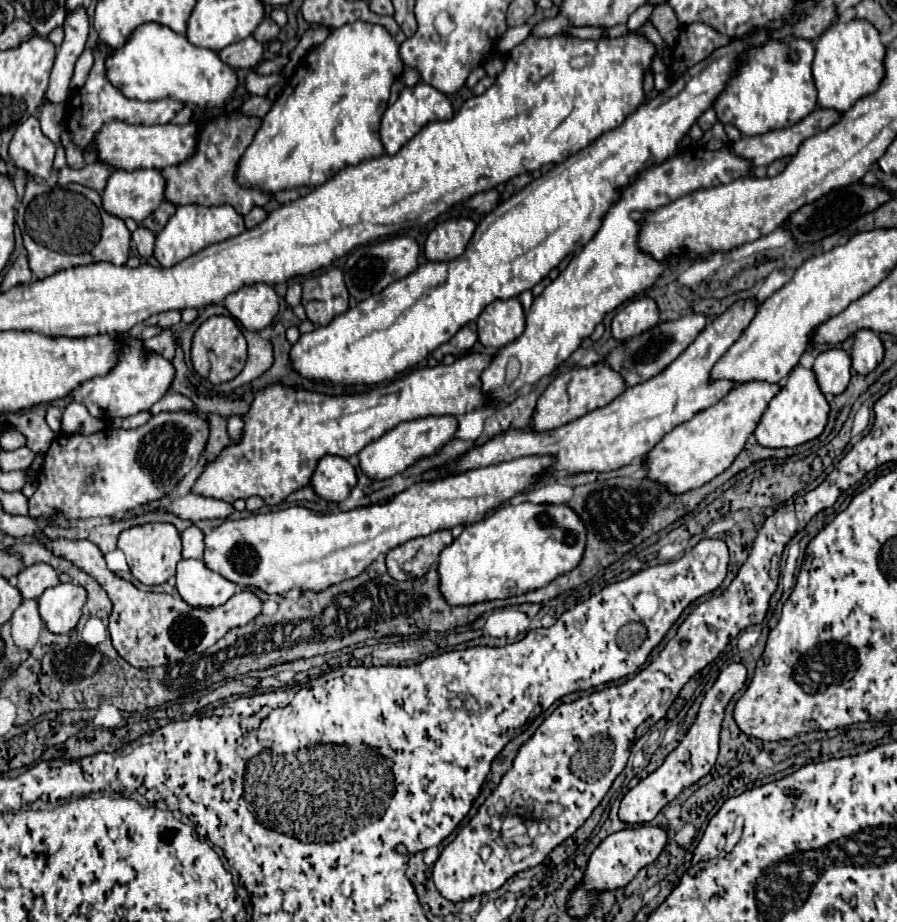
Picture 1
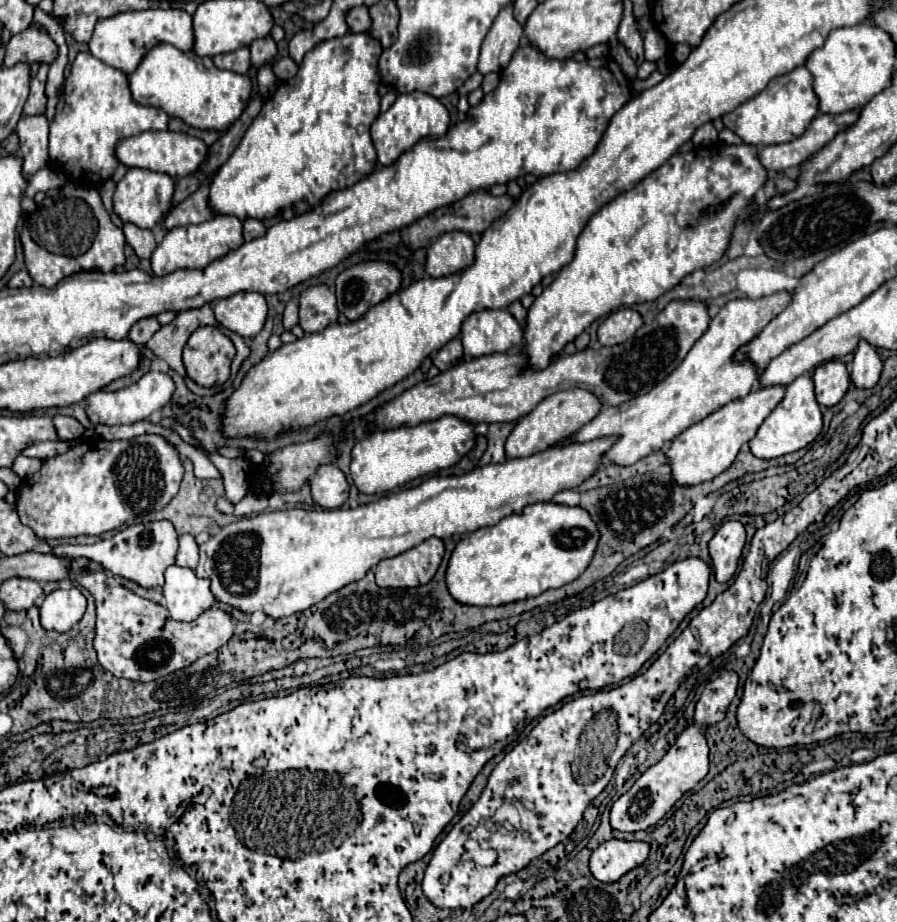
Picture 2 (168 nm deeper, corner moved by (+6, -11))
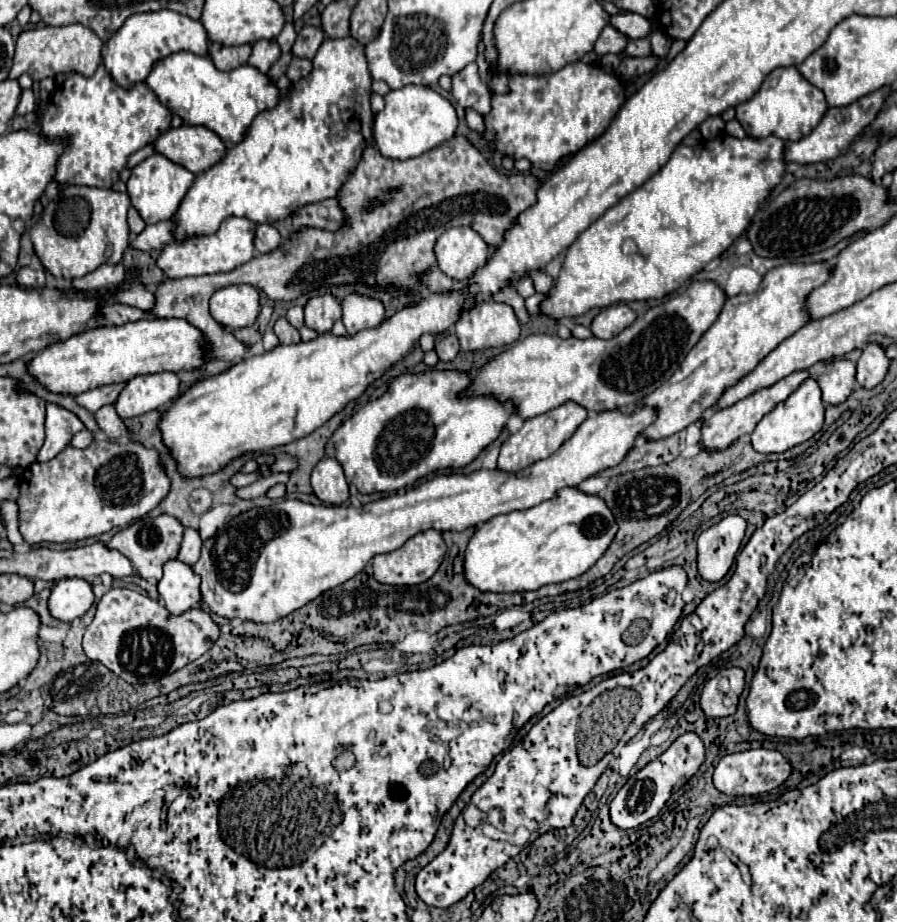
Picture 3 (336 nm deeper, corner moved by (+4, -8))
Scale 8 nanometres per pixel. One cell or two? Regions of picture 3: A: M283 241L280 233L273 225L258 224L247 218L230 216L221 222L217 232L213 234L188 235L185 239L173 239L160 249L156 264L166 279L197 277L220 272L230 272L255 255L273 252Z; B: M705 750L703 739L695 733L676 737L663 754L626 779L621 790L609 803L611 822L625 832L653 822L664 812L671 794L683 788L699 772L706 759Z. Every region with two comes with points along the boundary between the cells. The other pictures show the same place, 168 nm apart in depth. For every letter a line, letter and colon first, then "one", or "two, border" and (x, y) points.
A: two, border (256, 223), (253, 231), (253, 245), (257, 253)
B: one

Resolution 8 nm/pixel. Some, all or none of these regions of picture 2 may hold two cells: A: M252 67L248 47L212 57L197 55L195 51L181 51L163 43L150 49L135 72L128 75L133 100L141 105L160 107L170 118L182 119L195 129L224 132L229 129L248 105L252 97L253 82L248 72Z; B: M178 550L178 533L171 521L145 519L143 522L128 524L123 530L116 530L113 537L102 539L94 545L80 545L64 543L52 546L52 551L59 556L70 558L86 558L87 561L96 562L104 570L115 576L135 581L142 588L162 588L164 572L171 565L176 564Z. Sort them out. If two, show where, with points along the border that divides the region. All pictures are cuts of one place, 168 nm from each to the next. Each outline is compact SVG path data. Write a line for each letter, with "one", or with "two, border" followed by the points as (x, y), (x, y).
A: two, border (212, 58), (211, 60), (219, 68), (247, 74)
B: one

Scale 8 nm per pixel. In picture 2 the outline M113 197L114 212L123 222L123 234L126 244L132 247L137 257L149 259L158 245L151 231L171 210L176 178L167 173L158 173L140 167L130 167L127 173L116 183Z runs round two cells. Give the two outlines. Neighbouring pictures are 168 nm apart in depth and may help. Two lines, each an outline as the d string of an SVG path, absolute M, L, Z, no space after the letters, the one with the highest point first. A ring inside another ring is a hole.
M130 167L127 173L116 183L113 197L114 212L123 224L133 223L143 229L153 229L171 210L176 178L167 173L158 173L140 167Z
M133 223L123 225L126 244L132 247L137 257L149 259L158 245L151 230L137 227Z

